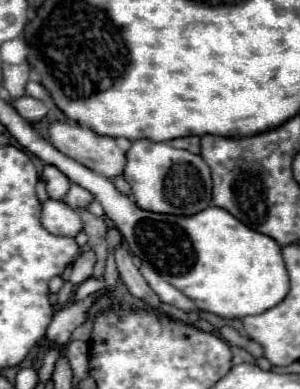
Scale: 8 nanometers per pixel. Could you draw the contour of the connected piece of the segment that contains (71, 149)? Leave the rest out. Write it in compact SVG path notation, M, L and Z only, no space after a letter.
M55 121L49 125L51 145L103 177L119 177L125 167L125 151L111 137L99 137L77 123Z

